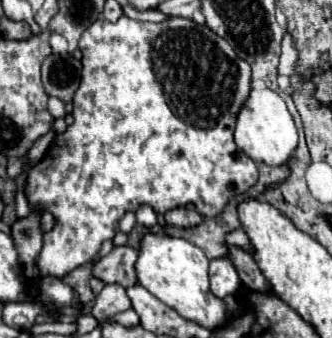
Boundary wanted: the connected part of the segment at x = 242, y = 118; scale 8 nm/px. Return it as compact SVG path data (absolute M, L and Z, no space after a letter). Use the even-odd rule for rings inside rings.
M253 89L243 111L237 117L237 127L235 127L235 143L237 147L251 157L255 163L265 163L265 165L285 165L291 155L297 149L299 135L297 127L293 123L291 113L287 111L285 101L271 89Z

